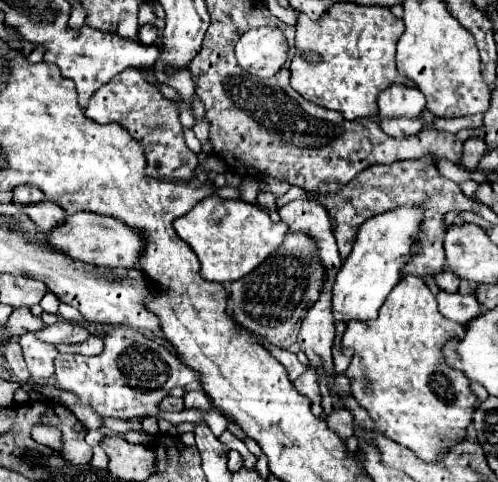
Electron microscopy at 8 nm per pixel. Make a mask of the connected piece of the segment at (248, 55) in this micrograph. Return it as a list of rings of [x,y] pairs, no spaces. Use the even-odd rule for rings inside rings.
[[[259,27],[243,33],[235,51],[239,65],[247,73],[257,77],[273,77],[287,59],[287,41],[283,31]]]

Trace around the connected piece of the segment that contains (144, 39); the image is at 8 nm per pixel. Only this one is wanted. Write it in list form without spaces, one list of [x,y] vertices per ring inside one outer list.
[[[143,25],[139,29],[139,41],[143,45],[155,45],[159,39],[159,29],[155,25]]]

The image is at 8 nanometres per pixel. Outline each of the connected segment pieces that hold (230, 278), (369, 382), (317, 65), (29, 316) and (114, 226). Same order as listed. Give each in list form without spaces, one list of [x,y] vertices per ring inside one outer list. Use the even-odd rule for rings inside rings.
[[[207,197],[199,201],[189,213],[173,221],[177,235],[195,251],[201,261],[201,277],[205,281],[233,283],[251,273],[269,253],[273,253],[287,233],[283,221],[271,221],[269,213],[245,201],[229,201],[221,197]]]
[[[413,275],[403,277],[393,287],[393,293],[389,293],[381,305],[377,319],[363,323],[349,321],[343,333],[343,347],[355,351],[349,369],[345,371],[351,381],[351,395],[367,409],[385,437],[411,449],[423,461],[441,461],[457,441],[463,441],[467,437],[467,427],[473,421],[473,409],[479,405],[477,395],[469,387],[471,381],[463,373],[451,369],[443,355],[445,343],[451,339],[461,341],[461,337],[465,337],[465,327],[445,319],[425,281]]]
[[[337,3],[319,21],[311,21],[307,15],[297,19],[295,47],[299,49],[291,59],[291,85],[293,89],[311,103],[325,109],[339,111],[347,121],[377,117],[377,95],[391,83],[399,83],[401,77],[395,67],[395,45],[403,33],[403,21],[397,19],[385,7],[365,7],[355,3]]]
[[[19,307],[11,313],[9,317],[9,323],[7,323],[7,329],[19,337],[19,335],[25,335],[25,333],[35,333],[39,329],[43,329],[45,323],[41,321],[41,317],[35,317],[27,307]]]
[[[89,211],[67,215],[59,227],[47,231],[47,245],[53,251],[63,253],[73,261],[83,261],[97,267],[133,267],[139,257],[137,253],[141,253],[141,243],[143,237],[139,237],[139,233],[133,233],[133,229],[119,219]]]

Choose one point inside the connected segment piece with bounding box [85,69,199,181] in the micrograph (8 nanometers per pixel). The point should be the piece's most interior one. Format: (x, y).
(137, 106)

